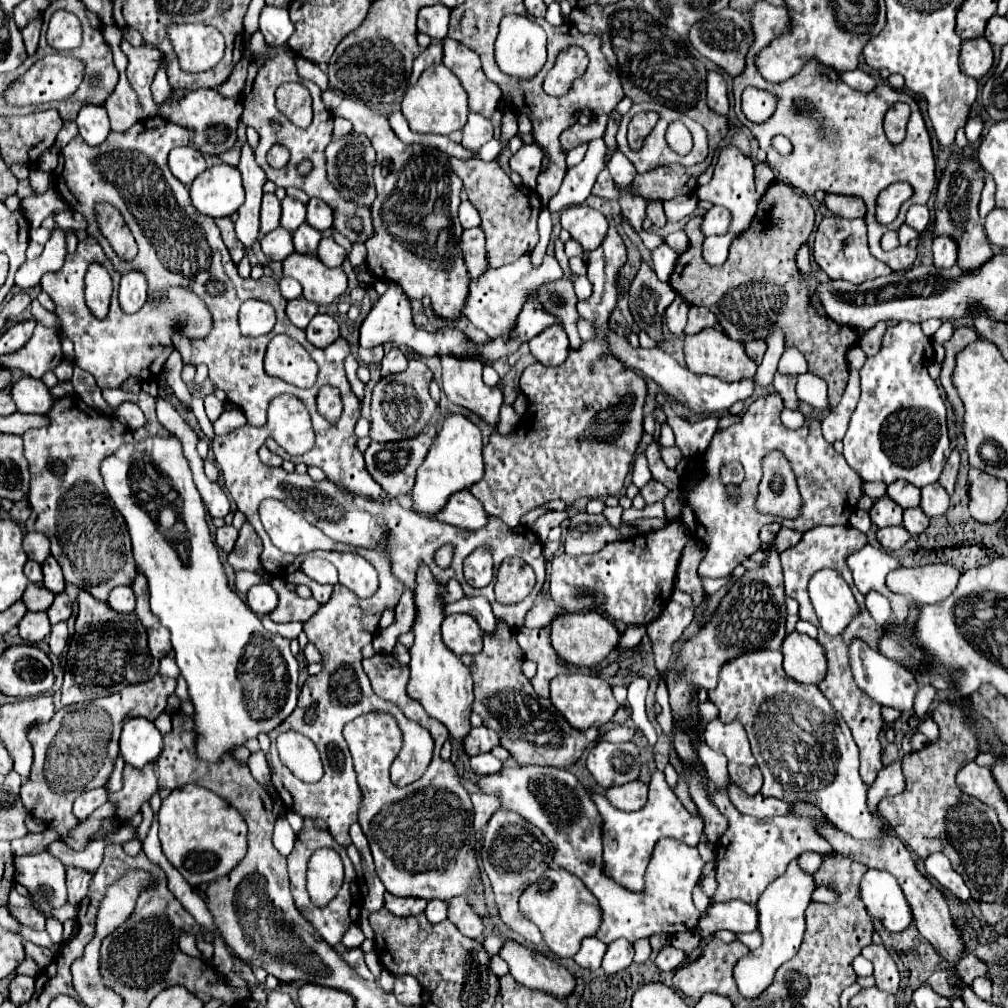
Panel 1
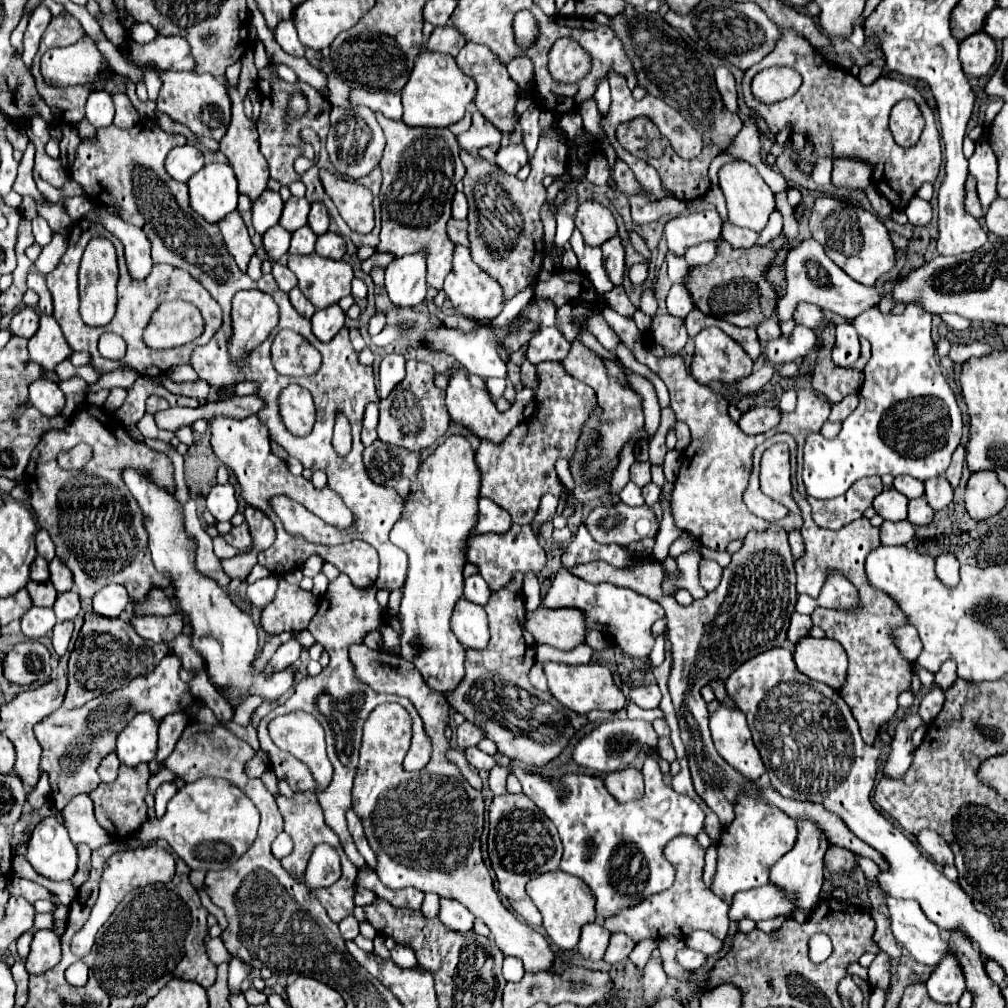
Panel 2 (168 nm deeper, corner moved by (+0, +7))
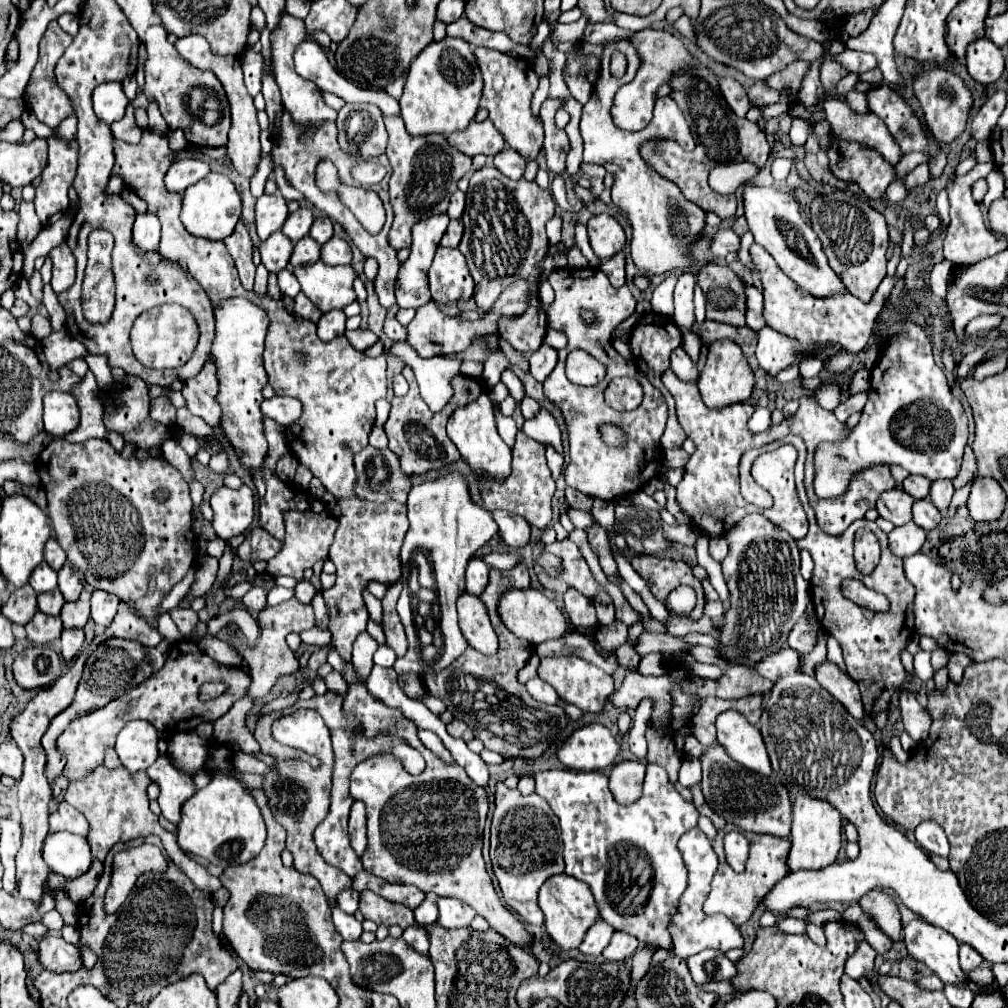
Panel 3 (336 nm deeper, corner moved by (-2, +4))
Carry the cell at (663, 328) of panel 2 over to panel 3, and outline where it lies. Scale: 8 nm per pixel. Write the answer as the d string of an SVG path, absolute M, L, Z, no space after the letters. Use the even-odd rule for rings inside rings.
M674 353L672 355L672 369L680 379L696 381L696 377L698 377L696 365L690 361L690 357L686 353Z

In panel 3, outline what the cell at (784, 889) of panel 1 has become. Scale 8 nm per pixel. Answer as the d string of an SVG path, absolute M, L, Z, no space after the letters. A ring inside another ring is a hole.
M796 797L792 805L792 849L788 855L788 869L798 871L798 869L812 869L820 871L828 865L832 865L838 857L840 849L840 831L842 831L842 817L828 805L826 801L814 801L812 797Z

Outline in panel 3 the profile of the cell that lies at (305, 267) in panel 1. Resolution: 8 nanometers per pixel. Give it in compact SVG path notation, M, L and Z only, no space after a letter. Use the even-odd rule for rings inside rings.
M316 261L314 265L296 267L294 275L298 277L306 297L314 301L322 313L344 309L348 303L356 301L352 287L356 273L350 265L328 267L326 263Z

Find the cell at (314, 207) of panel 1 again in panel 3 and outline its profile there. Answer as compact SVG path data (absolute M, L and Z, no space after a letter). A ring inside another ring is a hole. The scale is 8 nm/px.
M328 217L314 219L314 225L310 229L310 237L316 239L316 243L324 245L332 237L332 233L334 233L334 229L332 229L332 221Z

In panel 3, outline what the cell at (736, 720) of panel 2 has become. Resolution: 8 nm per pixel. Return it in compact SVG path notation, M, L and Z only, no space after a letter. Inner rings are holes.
M738 711L720 713L716 719L716 731L718 731L718 743L726 749L726 753L734 761L760 775L772 773L760 731L758 727L750 725L744 715L740 715Z

